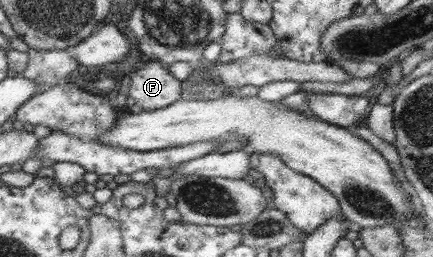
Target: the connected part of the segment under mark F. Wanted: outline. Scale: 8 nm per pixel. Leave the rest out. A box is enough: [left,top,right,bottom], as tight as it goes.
[128,63,181,110]

